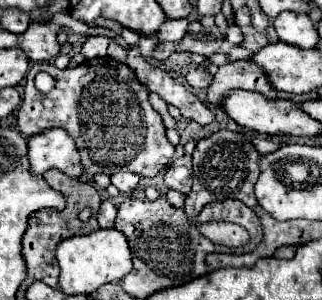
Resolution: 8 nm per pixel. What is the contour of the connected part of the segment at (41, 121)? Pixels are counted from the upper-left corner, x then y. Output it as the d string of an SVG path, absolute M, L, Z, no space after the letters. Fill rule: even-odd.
M112 57L90 59L64 71L56 69L52 63L36 63L28 71L24 99L18 111L18 129L26 137L32 137L54 127L66 129L76 139L88 175L130 171L140 177L156 177L170 165L176 153L176 147L166 139L162 117L148 101L148 87L136 79L128 65ZM40 71L46 71L56 81L50 93L40 93L34 87L34 77Z

